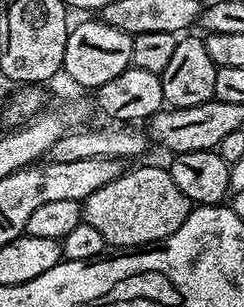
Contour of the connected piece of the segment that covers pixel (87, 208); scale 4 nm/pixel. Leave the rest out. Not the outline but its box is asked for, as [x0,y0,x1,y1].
[81,165,193,251]

